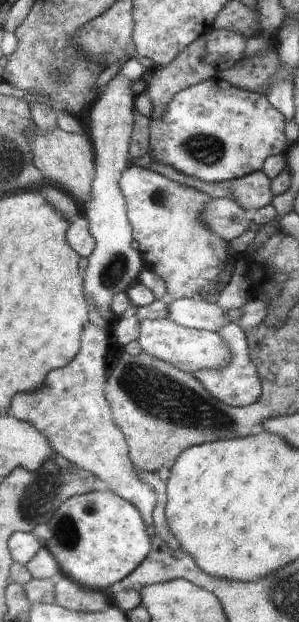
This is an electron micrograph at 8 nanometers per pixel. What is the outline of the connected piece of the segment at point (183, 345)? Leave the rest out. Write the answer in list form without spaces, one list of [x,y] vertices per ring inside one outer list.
[[[168,317],[163,319],[144,319],[140,322],[139,329],[137,340],[142,347],[142,352],[163,359],[164,362],[171,363],[178,370],[183,370],[193,375],[199,371],[214,369],[221,371],[230,366],[234,358],[231,347],[228,346],[223,336],[214,331],[183,327]]]

